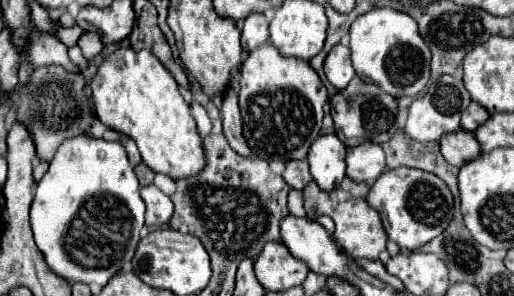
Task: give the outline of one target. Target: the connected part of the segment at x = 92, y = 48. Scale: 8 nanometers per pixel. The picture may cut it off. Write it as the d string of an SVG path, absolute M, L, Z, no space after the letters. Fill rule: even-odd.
M83 34L81 40L79 40L79 48L83 50L83 56L85 56L87 60L91 60L91 58L95 58L95 56L101 52L103 44L101 44L101 40L97 38L97 34Z

